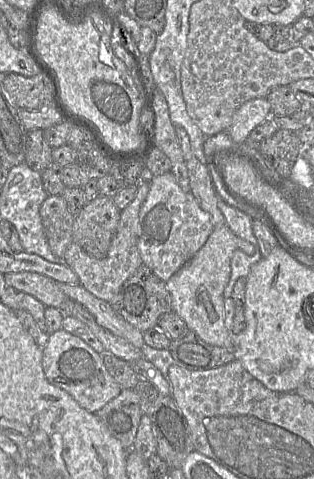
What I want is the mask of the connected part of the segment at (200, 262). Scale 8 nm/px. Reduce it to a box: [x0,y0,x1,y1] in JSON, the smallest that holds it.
[167,224,253,349]

